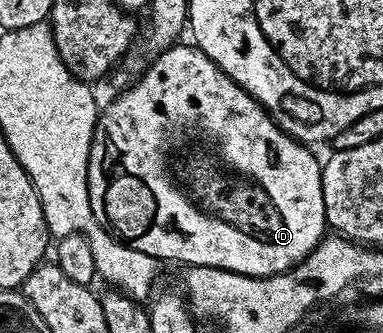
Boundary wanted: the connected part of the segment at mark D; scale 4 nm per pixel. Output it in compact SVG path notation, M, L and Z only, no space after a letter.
M177 42L171 48L165 50L161 56L157 57L155 61L149 66L146 71L140 76L135 84L129 84L127 88L123 89L116 97L109 102L108 105L103 105L102 111L96 118L96 129L92 135L92 145L90 146L90 154L88 155L88 193L90 194L90 206L92 207L92 217L97 220L99 224L104 225L121 244L125 244L128 248L134 250L142 250L142 254L150 254L158 262L164 260L177 260L183 266L191 266L194 268L221 268L227 272L237 272L243 276L277 276L279 272L285 272L300 264L312 251L320 245L321 240L326 235L326 221L324 218L324 199L322 198L322 178L320 173L322 171L321 161L316 161L316 156L311 147L305 146L298 140L292 139L291 136L285 134L280 129L279 124L268 115L268 111L258 103L246 90L242 90L242 86L238 86L234 81L226 75L221 68L215 64L214 61L208 57L205 52L200 51L195 46L187 48L184 42Z

